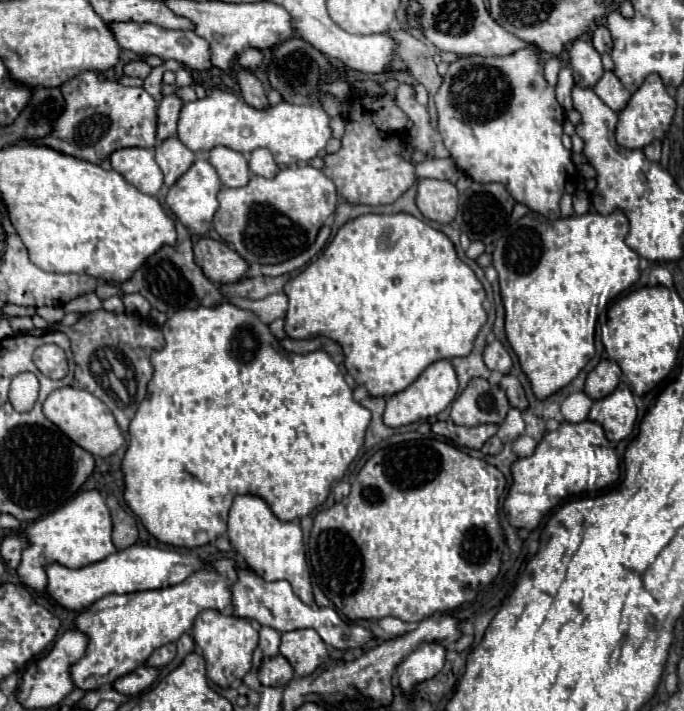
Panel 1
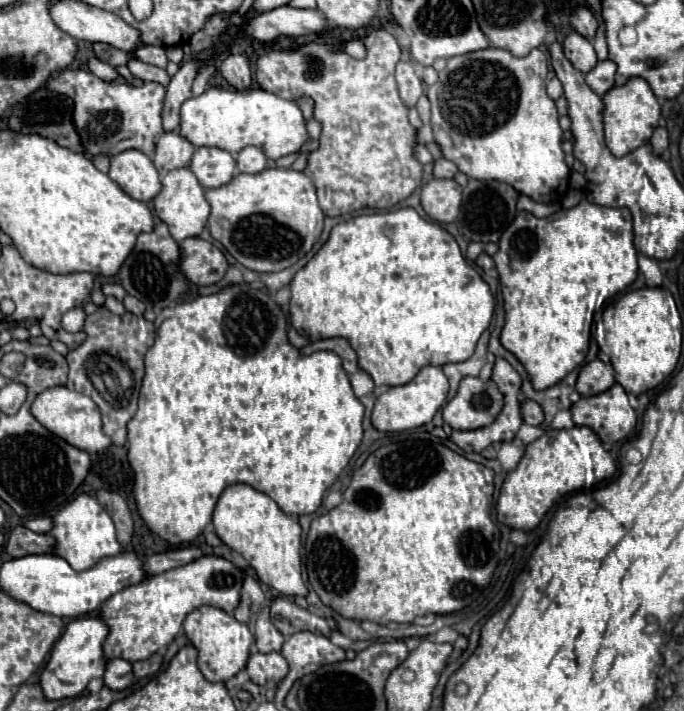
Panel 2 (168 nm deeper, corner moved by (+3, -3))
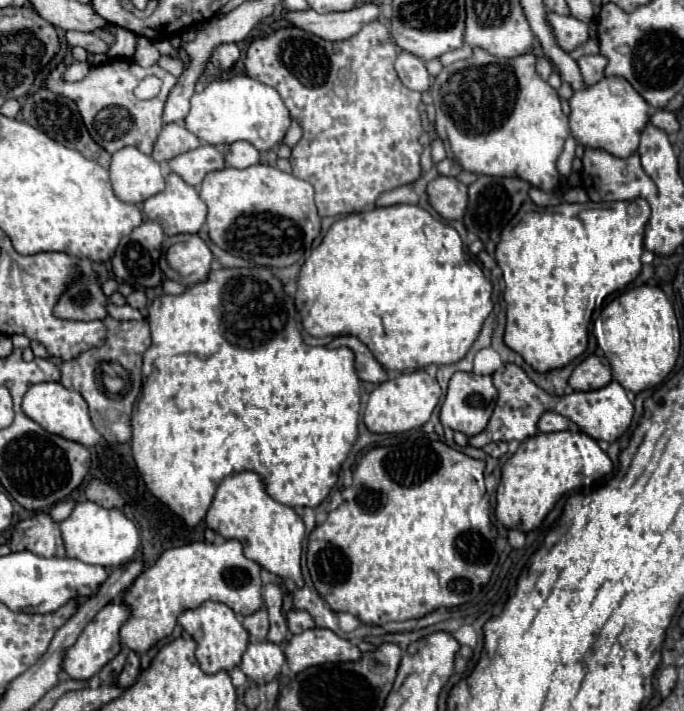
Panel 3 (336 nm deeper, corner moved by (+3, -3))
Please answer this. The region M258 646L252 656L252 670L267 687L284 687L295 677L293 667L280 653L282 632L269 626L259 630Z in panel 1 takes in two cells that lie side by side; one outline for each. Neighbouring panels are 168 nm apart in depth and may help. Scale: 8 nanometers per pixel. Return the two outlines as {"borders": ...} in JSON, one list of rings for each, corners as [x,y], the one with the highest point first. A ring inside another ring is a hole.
{"borders":[[[[262,626],[259,630],[258,646],[255,647],[252,656],[252,670],[258,671],[261,661],[266,657],[273,657],[280,654],[282,632],[274,630],[269,626]]],[[[283,655],[266,657],[257,671],[259,682],[267,687],[284,687],[295,677],[293,667]]]]}

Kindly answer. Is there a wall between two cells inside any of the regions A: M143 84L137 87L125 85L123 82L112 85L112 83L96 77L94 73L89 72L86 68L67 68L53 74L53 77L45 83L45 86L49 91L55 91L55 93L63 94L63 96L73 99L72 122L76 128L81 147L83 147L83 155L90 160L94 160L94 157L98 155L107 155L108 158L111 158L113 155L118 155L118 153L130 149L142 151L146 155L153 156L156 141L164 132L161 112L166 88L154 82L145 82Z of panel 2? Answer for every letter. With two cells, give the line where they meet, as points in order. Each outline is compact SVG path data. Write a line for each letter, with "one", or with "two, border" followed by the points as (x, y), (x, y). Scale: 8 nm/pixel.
A: one

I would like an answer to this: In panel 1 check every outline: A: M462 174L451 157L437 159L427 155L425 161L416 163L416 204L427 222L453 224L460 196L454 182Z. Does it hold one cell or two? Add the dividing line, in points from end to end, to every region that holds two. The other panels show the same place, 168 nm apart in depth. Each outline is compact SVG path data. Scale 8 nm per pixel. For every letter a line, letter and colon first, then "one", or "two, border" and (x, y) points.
A: two, border (418, 179), (433, 177), (445, 179), (453, 183)

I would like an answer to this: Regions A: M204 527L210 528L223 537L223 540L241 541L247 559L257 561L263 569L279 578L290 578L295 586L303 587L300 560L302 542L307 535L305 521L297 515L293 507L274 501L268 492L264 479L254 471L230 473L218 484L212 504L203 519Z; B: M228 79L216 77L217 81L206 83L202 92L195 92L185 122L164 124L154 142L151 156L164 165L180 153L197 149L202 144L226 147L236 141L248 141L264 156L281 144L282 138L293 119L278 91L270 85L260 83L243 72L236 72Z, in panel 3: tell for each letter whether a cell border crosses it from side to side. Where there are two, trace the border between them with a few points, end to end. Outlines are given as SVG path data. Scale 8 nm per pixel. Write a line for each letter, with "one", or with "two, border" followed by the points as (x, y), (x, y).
A: one
B: two, border (184, 123), (193, 133), (203, 143)

